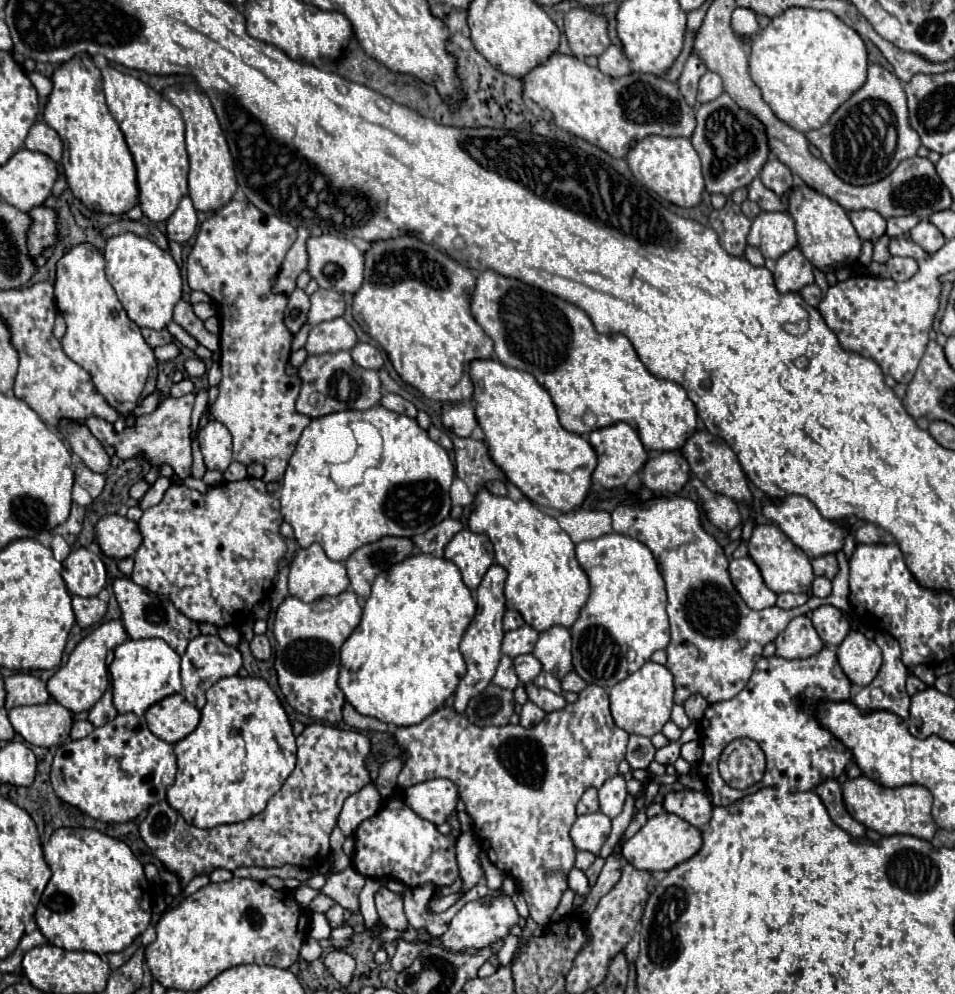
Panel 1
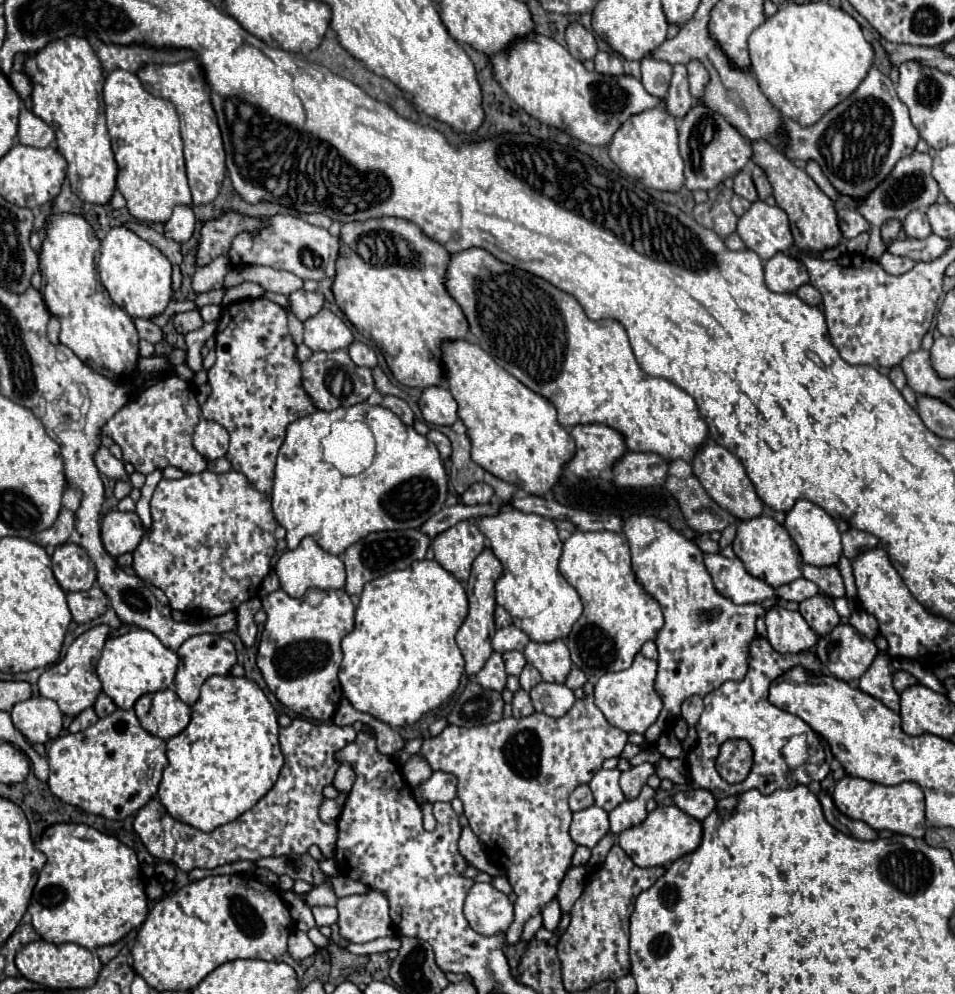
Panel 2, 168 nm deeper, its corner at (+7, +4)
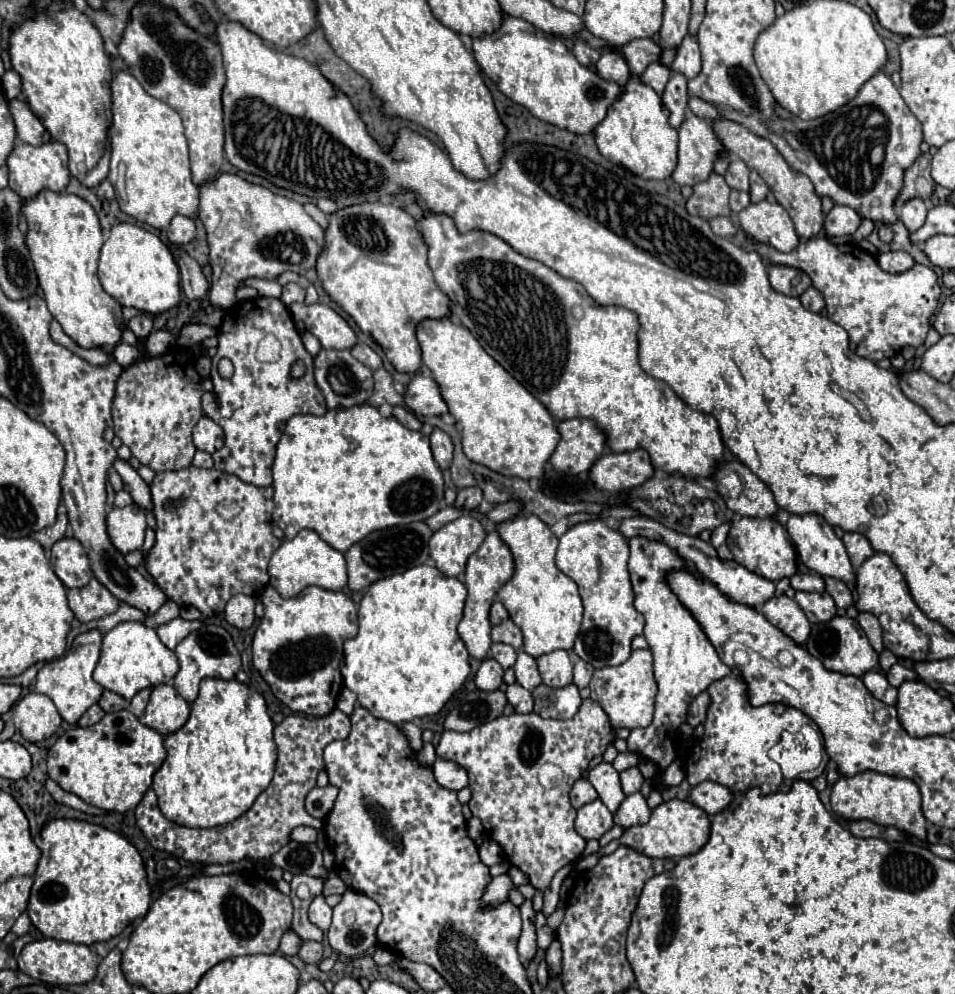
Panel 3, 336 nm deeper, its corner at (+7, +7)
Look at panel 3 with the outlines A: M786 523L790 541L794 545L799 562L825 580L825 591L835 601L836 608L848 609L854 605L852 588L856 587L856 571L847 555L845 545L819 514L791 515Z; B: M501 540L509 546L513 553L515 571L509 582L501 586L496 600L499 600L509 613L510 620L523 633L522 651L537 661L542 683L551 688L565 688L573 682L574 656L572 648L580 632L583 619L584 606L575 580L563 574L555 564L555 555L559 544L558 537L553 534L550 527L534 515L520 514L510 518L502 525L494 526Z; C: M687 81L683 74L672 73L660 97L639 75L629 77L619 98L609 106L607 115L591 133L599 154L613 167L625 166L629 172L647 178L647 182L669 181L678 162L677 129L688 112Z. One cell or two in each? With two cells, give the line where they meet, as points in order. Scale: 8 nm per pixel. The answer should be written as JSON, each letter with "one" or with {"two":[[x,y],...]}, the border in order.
{"A":{"two":[[824,577],[836,577],[844,581],[851,588]]},"B":{"two":[[571,652],[564,649],[554,649],[547,653],[542,653],[535,658]]},"C":{"two":[[661,97],[661,102],[668,112],[668,123],[676,129]]}}

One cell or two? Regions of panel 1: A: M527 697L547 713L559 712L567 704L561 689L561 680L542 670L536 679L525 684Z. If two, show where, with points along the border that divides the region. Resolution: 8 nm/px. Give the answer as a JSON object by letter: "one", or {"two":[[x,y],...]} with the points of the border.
{"A":{"two":[[531,683],[546,688],[560,694]]}}

